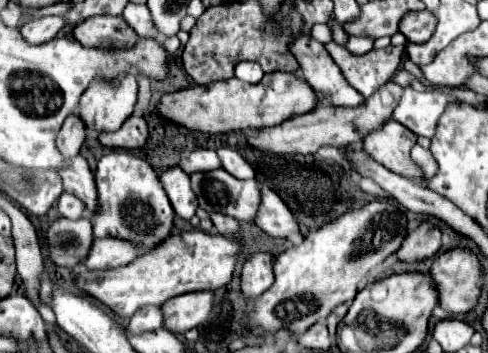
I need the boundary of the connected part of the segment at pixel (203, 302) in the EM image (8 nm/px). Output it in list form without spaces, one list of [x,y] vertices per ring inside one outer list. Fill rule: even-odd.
[[[194,291],[168,299],[162,305],[164,313],[164,329],[170,333],[184,333],[202,325],[212,311],[212,293],[210,291]]]

